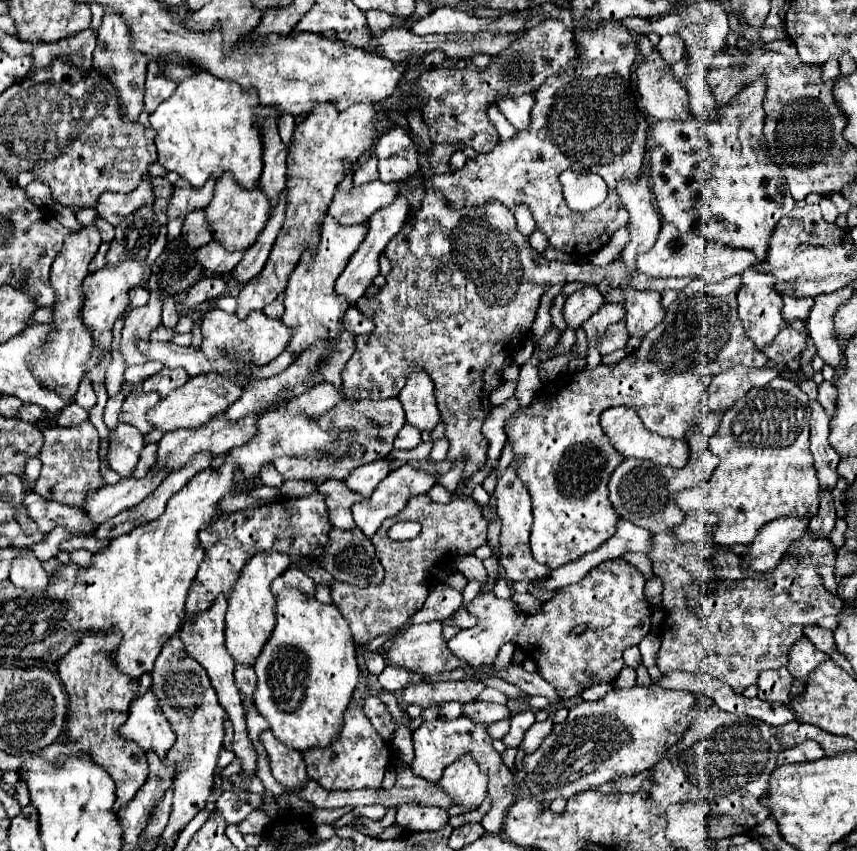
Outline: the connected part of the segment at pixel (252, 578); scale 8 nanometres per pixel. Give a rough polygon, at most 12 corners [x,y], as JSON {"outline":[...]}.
{"outline":[[286,554],[248,560],[228,598],[226,648],[254,666],[276,626]]}

